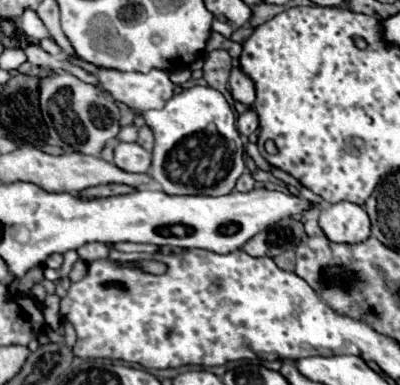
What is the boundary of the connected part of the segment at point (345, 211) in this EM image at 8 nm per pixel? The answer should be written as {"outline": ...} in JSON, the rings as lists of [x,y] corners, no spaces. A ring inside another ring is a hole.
{"outline":[[[351,202],[329,204],[319,214],[319,228],[331,242],[357,244],[371,236],[367,212]]]}

